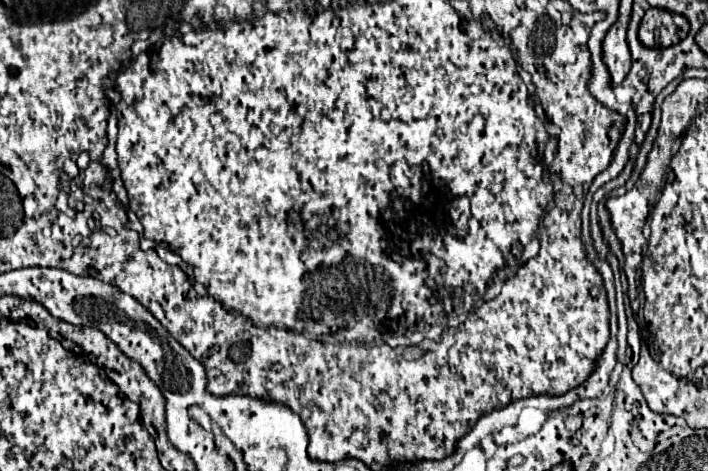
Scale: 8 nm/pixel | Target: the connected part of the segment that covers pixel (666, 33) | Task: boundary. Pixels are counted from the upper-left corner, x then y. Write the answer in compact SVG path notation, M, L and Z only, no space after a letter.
M648 8L642 24L640 24L640 40L644 46L650 48L666 48L672 44L678 44L682 38L686 38L690 30L688 20L682 14Z

